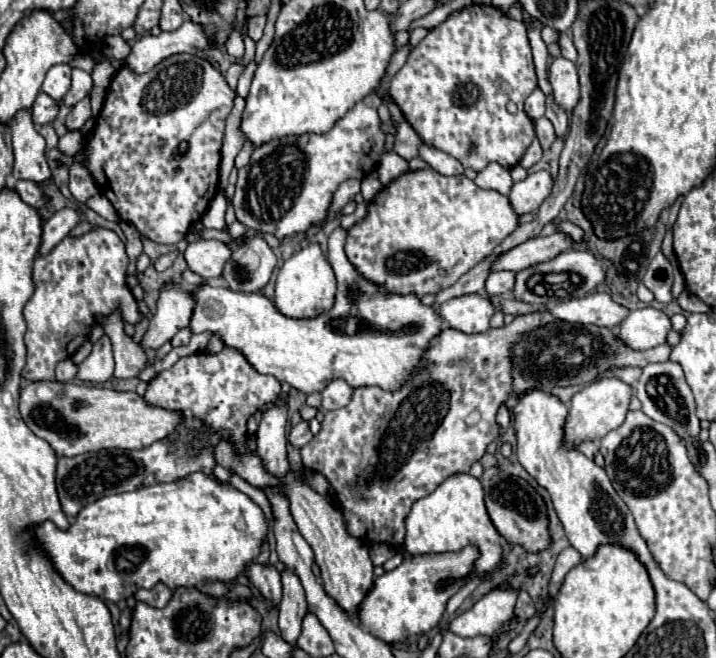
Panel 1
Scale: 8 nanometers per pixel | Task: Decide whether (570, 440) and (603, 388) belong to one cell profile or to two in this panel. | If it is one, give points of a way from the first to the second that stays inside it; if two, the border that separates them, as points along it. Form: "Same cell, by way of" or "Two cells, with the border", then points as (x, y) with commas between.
Same cell, by way of (592, 418)

